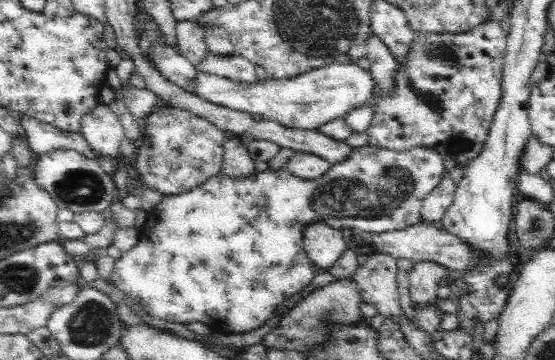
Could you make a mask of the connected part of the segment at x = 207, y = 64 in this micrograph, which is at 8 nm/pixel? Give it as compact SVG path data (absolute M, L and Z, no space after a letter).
M208 52L206 59L202 60L202 63L198 64L195 69L228 77L236 82L254 84L254 82L260 81L256 71L254 71L254 66L252 61L236 53L232 56L214 56Z

